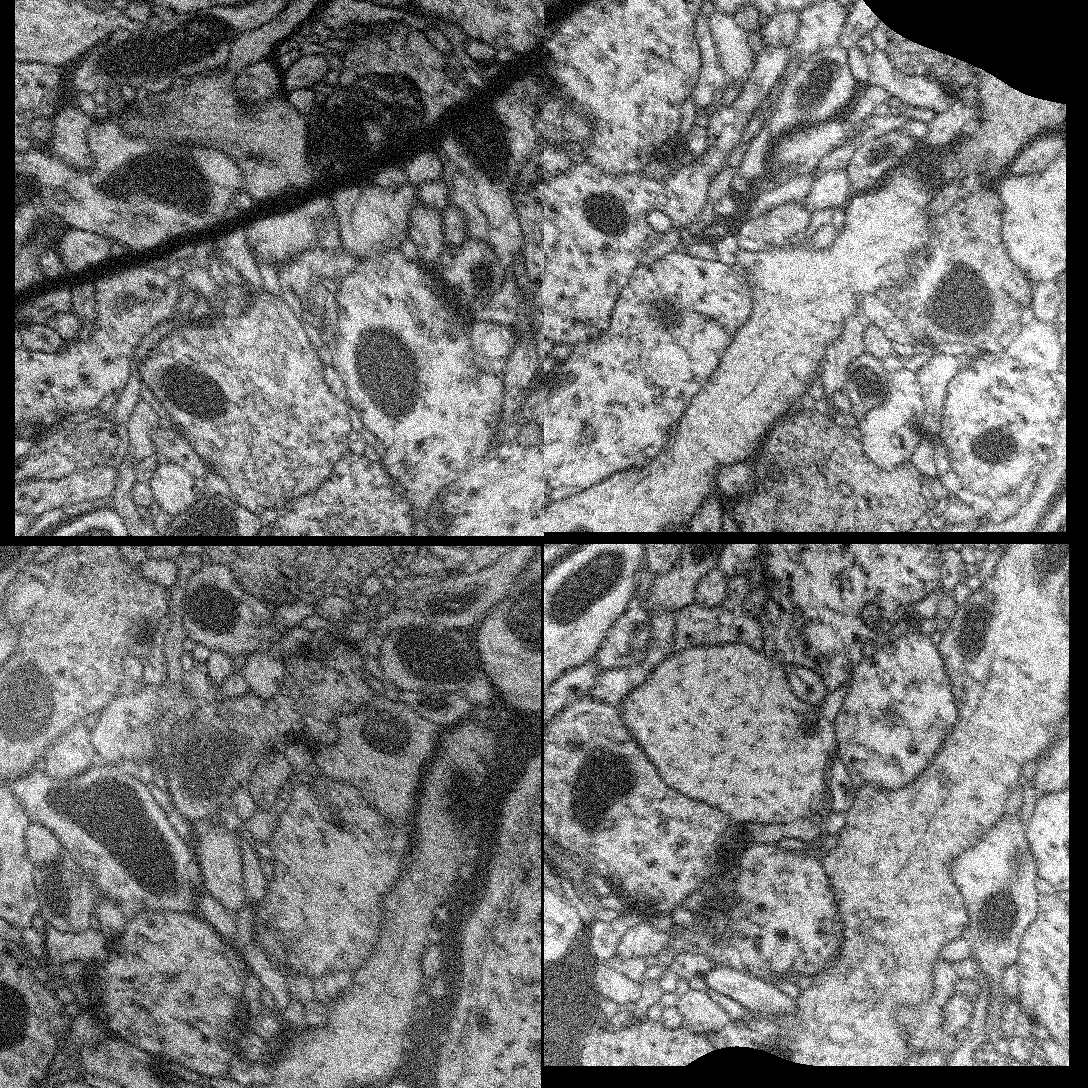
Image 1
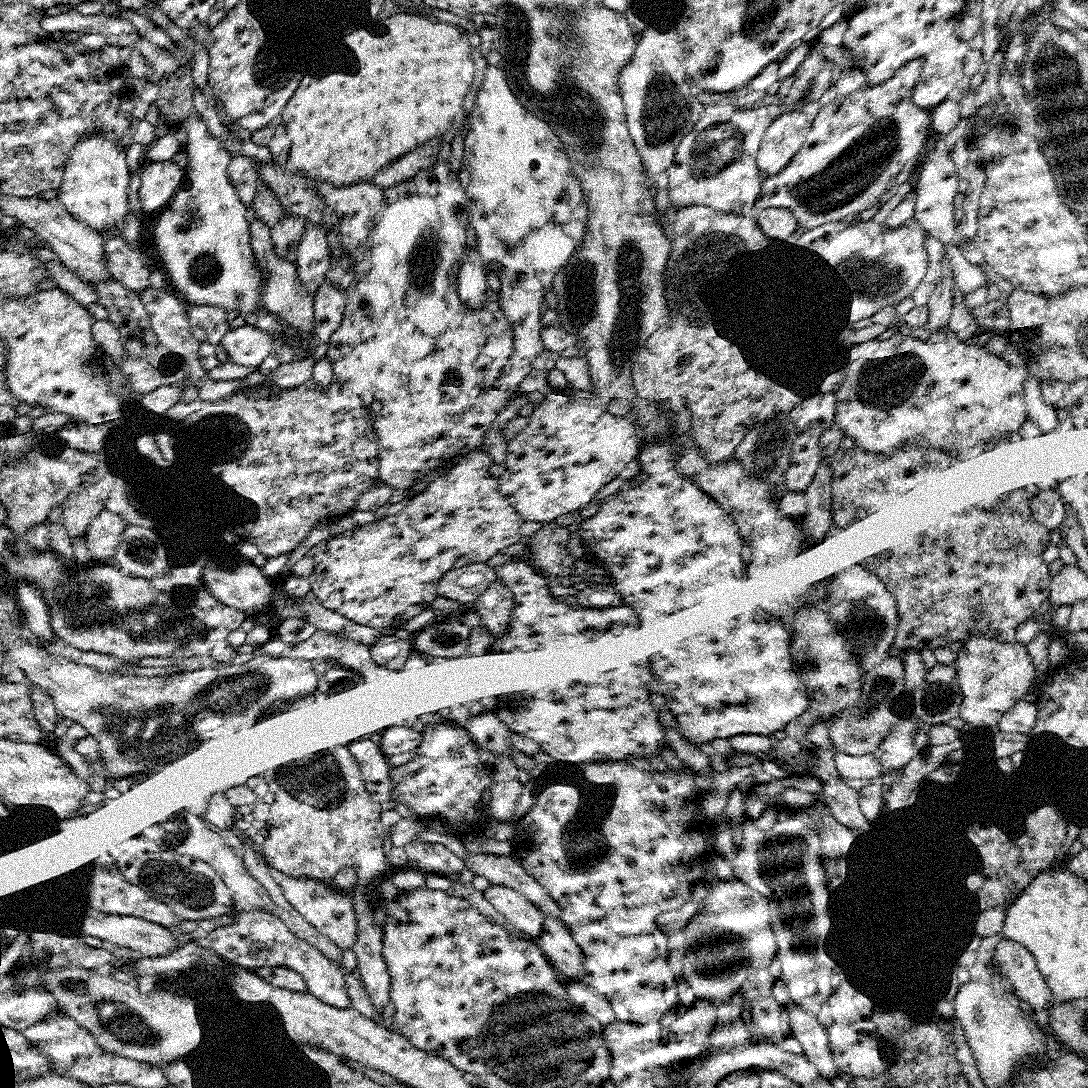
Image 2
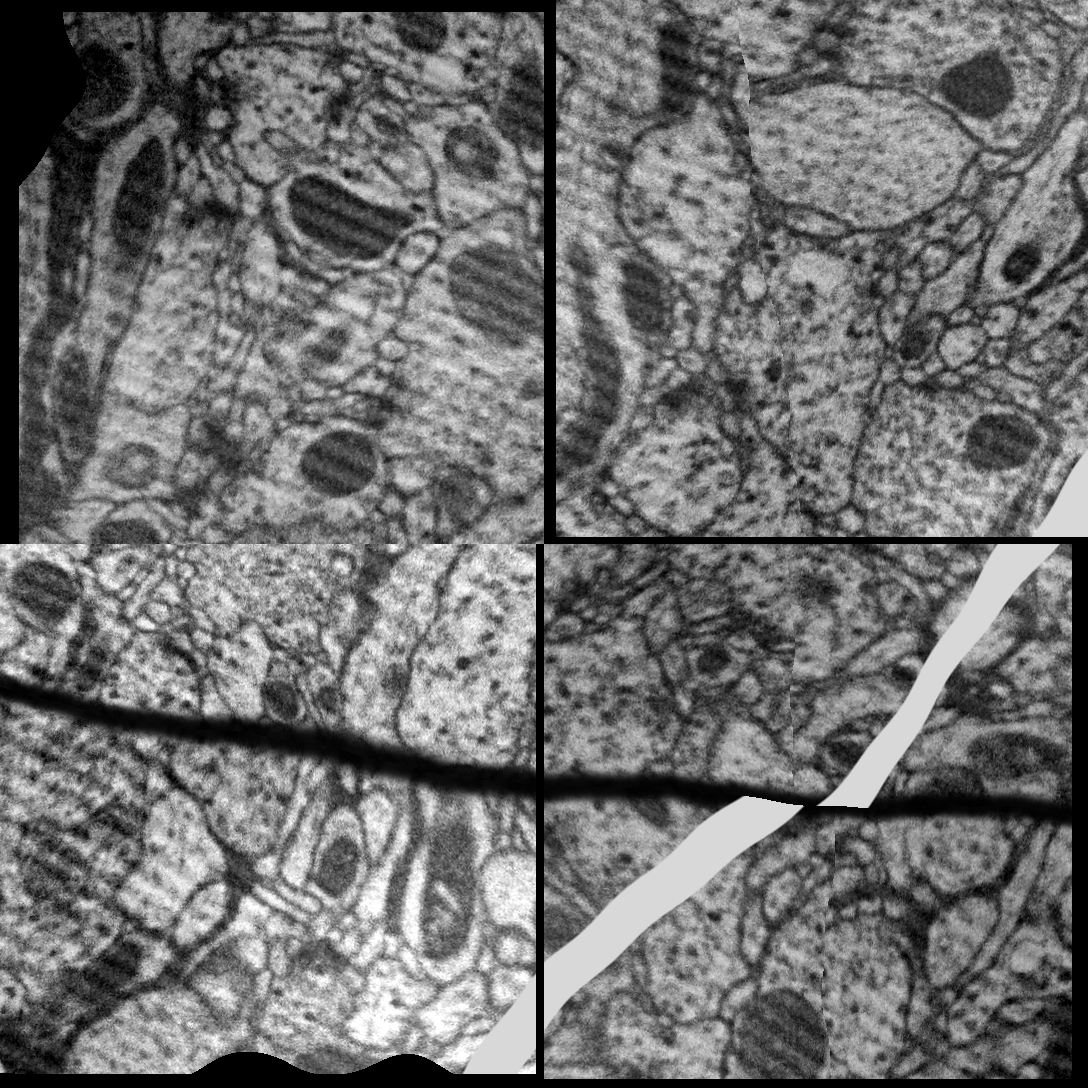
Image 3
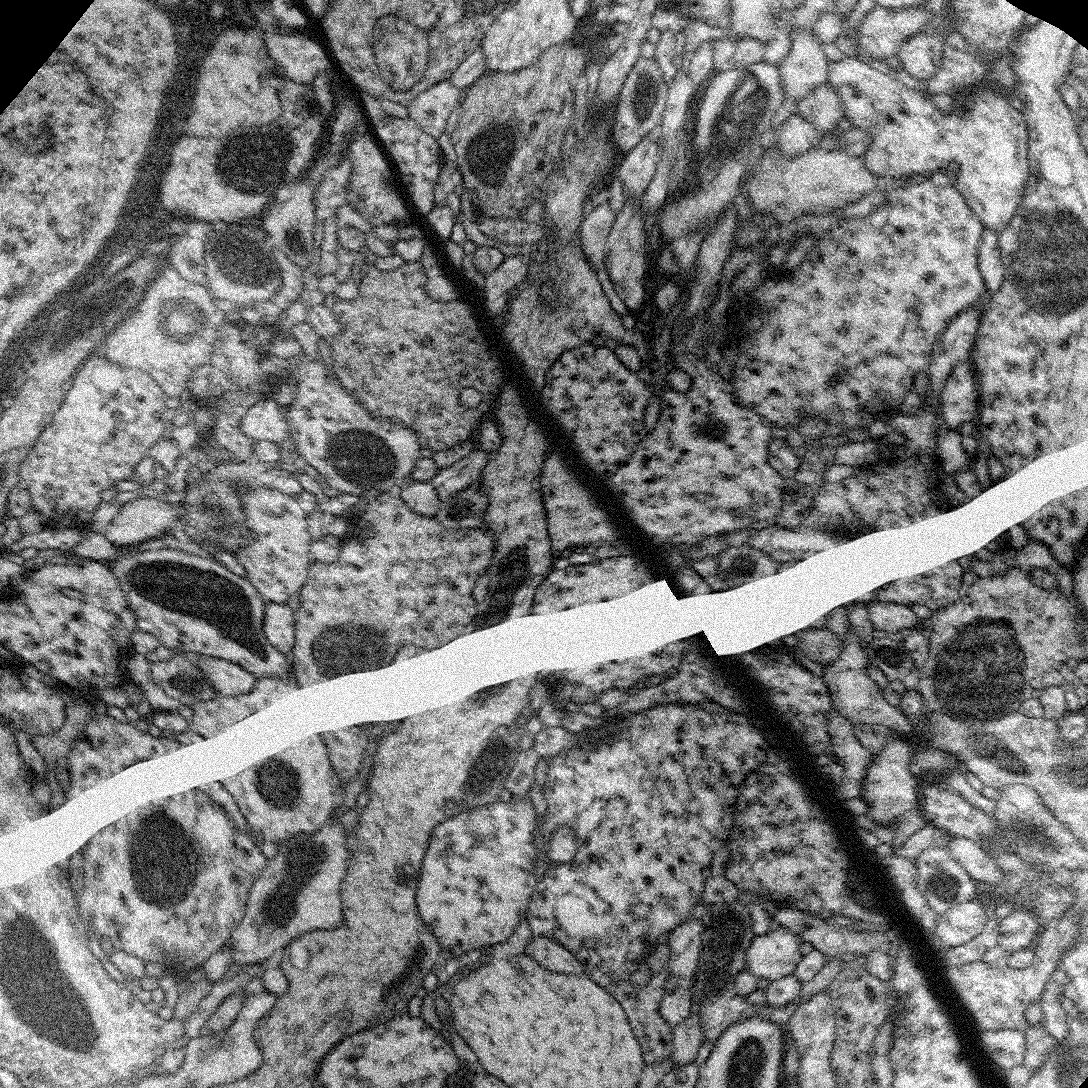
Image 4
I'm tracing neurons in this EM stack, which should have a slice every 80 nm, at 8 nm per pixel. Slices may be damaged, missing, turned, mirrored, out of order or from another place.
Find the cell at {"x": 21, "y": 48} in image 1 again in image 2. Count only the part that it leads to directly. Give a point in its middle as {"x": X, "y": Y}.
{"x": 37, "y": 780}

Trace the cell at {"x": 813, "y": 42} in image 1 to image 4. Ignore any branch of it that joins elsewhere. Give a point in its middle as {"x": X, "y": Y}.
{"x": 805, "y": 65}

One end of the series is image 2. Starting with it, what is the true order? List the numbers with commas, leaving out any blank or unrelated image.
2, 3, 4, 1

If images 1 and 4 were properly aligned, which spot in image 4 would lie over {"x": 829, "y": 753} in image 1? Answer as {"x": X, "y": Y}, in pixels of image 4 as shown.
{"x": 488, "y": 959}

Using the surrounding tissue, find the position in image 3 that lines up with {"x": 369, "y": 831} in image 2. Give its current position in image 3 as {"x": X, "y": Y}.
{"x": 894, "y": 843}

